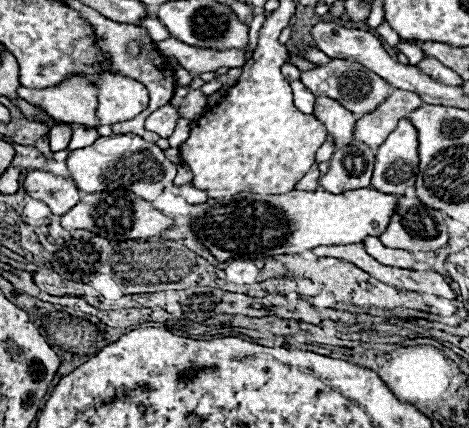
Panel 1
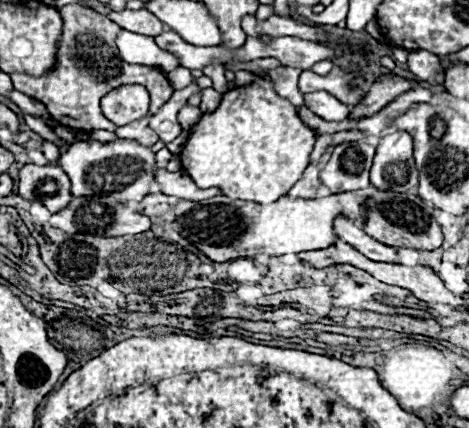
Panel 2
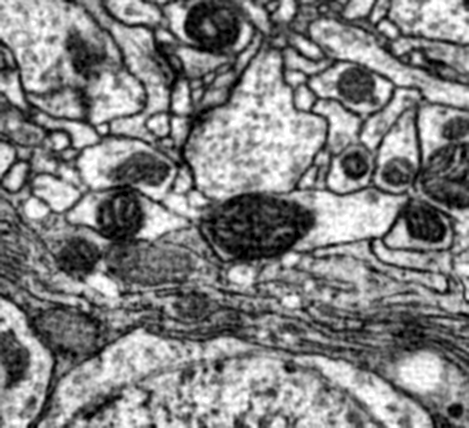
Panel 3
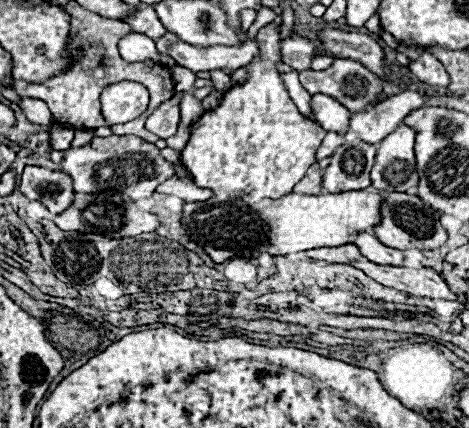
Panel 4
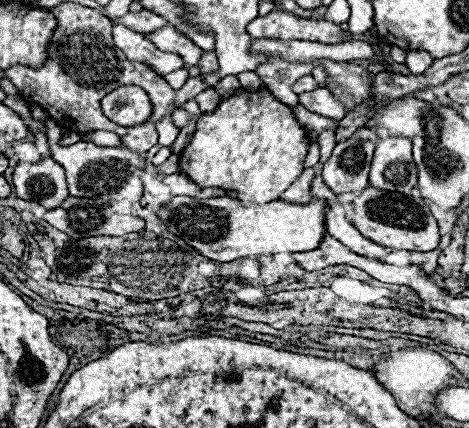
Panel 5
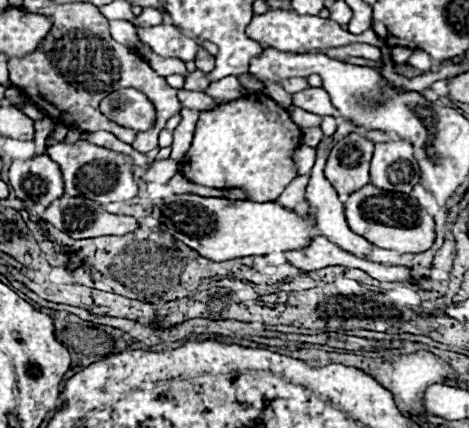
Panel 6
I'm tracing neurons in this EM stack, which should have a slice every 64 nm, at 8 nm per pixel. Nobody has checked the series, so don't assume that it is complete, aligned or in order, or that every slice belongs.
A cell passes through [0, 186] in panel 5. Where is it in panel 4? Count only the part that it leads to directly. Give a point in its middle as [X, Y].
[6, 186]

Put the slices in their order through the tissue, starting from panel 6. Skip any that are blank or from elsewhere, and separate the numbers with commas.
6, 5, 2, 4, 1, 3

